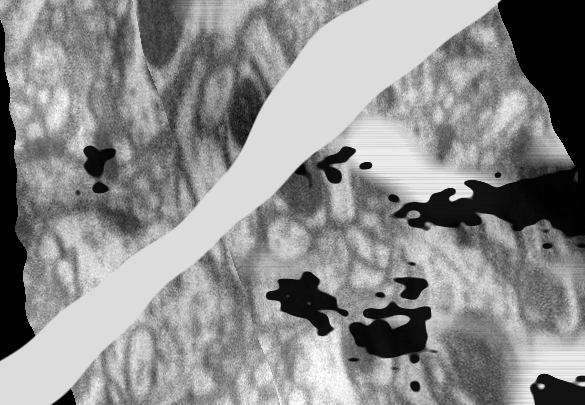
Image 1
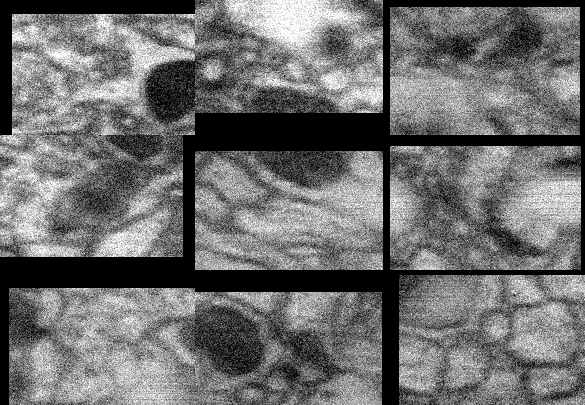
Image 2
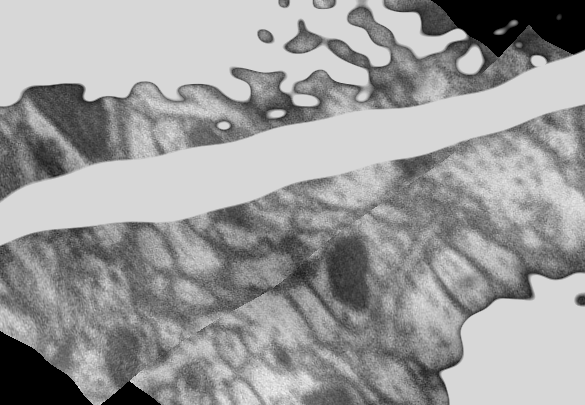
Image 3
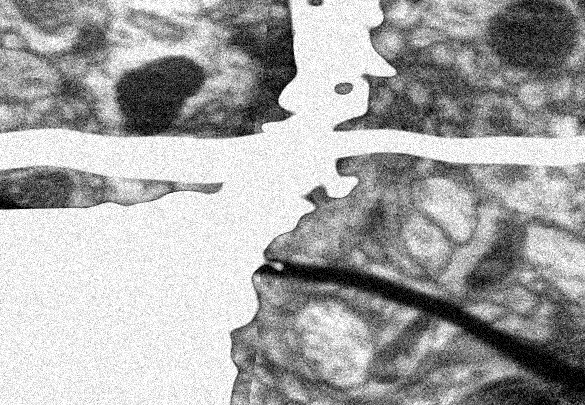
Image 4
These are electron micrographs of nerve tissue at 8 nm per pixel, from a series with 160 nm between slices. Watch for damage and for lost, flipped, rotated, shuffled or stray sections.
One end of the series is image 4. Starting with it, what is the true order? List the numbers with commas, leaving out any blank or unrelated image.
4, 2, 3, 1

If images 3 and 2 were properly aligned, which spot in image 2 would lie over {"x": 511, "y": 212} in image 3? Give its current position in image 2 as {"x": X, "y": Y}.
{"x": 521, "y": 61}

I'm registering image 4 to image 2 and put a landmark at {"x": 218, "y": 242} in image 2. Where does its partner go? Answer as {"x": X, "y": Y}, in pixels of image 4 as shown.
{"x": 413, "y": 265}

